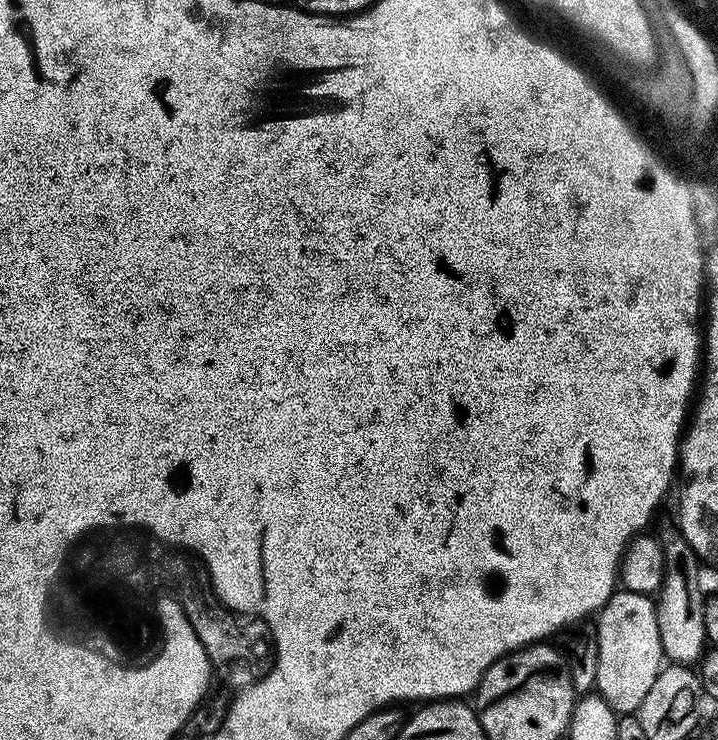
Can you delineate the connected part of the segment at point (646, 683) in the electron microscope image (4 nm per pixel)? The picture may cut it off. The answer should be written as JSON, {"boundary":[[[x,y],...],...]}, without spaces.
{"boundary":[[[617,591],[598,614],[594,625],[598,646],[596,692],[621,717],[639,713],[642,702],[666,667],[666,650],[658,630],[658,610],[651,596]]]}

